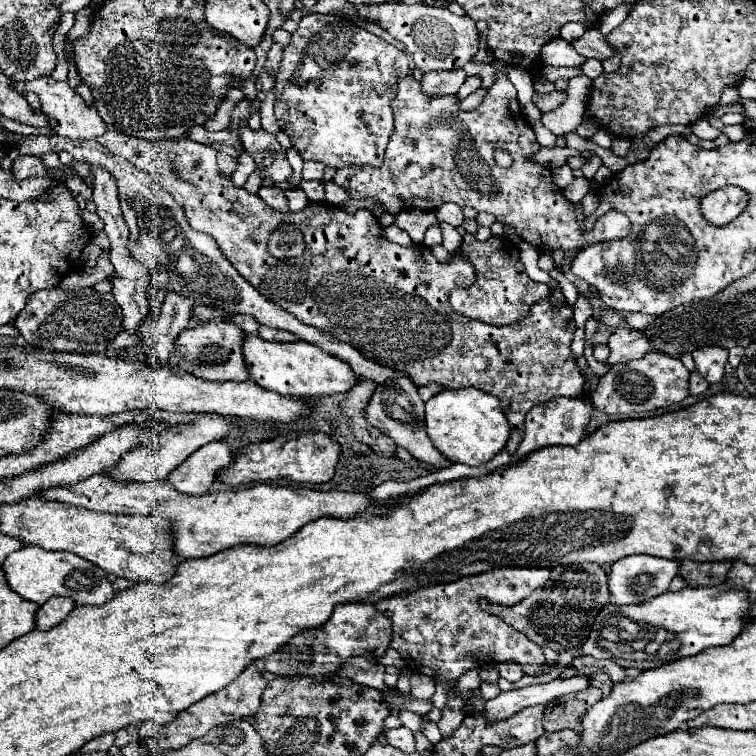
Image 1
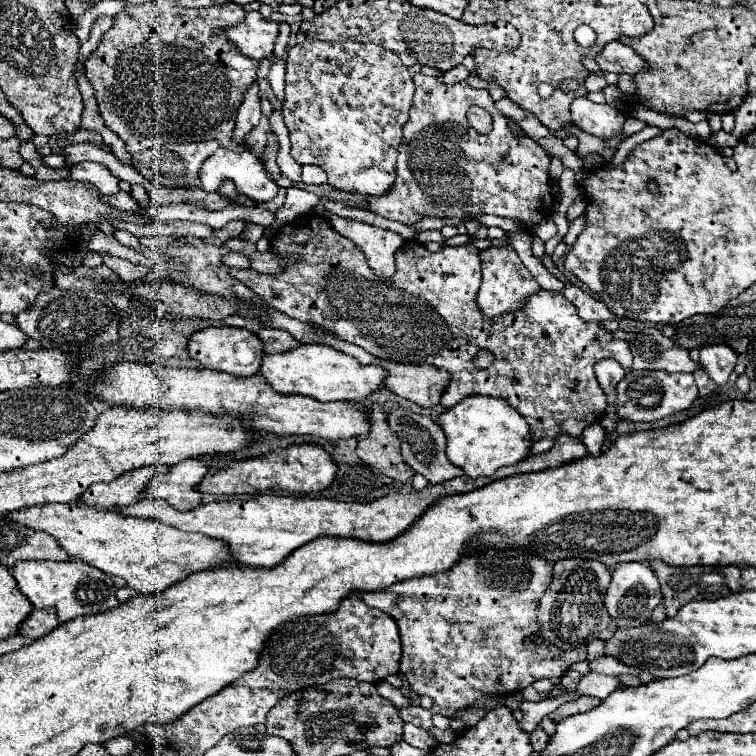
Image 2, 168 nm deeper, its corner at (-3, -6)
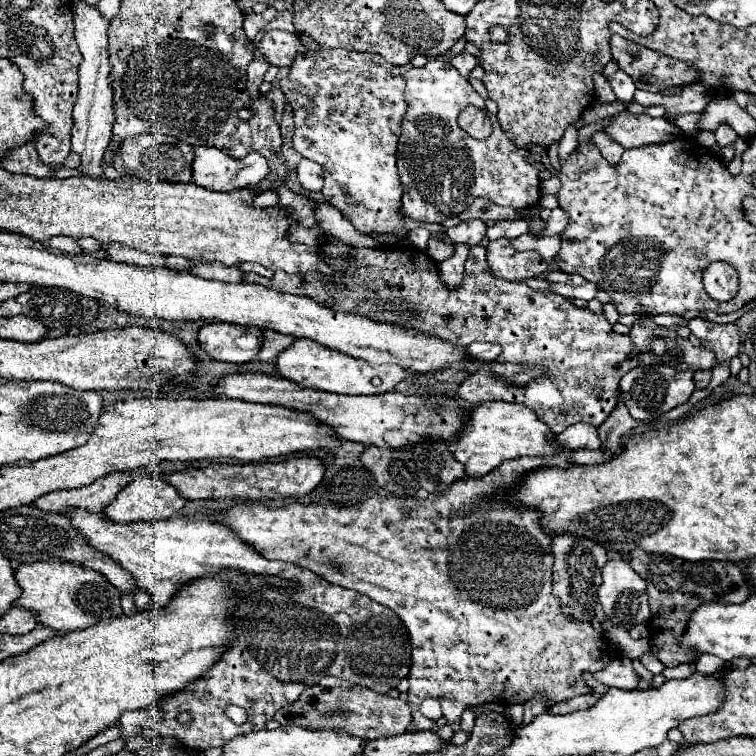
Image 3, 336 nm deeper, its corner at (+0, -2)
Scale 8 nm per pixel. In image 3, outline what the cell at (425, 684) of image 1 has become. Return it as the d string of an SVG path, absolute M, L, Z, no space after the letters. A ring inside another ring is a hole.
M426 699L422 705L420 705L420 711L424 717L432 719L432 721L438 721L442 717L442 711L440 711L440 703L434 701L434 699Z

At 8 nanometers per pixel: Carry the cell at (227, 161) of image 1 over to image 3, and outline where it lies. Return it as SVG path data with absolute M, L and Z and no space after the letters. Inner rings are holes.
M194 147L192 181L210 191L234 191L254 187L268 173L268 163L258 153L248 153L244 159L230 159L214 147Z

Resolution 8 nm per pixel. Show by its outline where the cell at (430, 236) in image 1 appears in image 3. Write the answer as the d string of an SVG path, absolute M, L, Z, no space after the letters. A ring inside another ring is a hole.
M478 219L462 221L459 225L448 228L445 234L455 244L466 244L473 247L486 237L486 225L484 221Z

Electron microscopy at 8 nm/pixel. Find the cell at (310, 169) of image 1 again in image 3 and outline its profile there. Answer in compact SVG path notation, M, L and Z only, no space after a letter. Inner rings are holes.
M302 159L300 165L298 165L298 169L296 169L296 173L298 173L300 185L302 185L306 191L316 193L316 191L322 189L322 183L324 183L324 179L322 179L324 169L322 169L318 163L308 161L308 159Z

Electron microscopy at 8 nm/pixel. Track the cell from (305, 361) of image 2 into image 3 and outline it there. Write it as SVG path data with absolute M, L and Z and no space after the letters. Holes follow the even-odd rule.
M296 339L282 357L278 357L276 371L280 377L298 383L300 387L320 389L328 393L344 393L344 395L382 395L392 391L400 381L408 377L406 369L398 365L370 365L364 359L354 359L350 355L342 355L340 351L322 347L310 339Z

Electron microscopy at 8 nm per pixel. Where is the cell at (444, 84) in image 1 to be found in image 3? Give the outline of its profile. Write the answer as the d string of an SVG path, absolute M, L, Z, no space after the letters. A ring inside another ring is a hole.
M462 51L462 53L456 55L456 57L452 57L450 63L452 63L452 67L456 67L458 73L464 75L464 77L468 77L468 75L472 73L472 69L476 67L476 59L474 59L470 53L466 53L466 51Z

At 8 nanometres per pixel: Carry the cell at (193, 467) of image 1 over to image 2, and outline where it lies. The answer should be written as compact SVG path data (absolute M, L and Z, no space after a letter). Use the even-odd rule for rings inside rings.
M185 459L169 469L169 473L155 475L145 487L143 495L151 499L161 499L173 505L177 511L189 511L201 505L203 493L197 485L205 479L209 467L203 459Z

